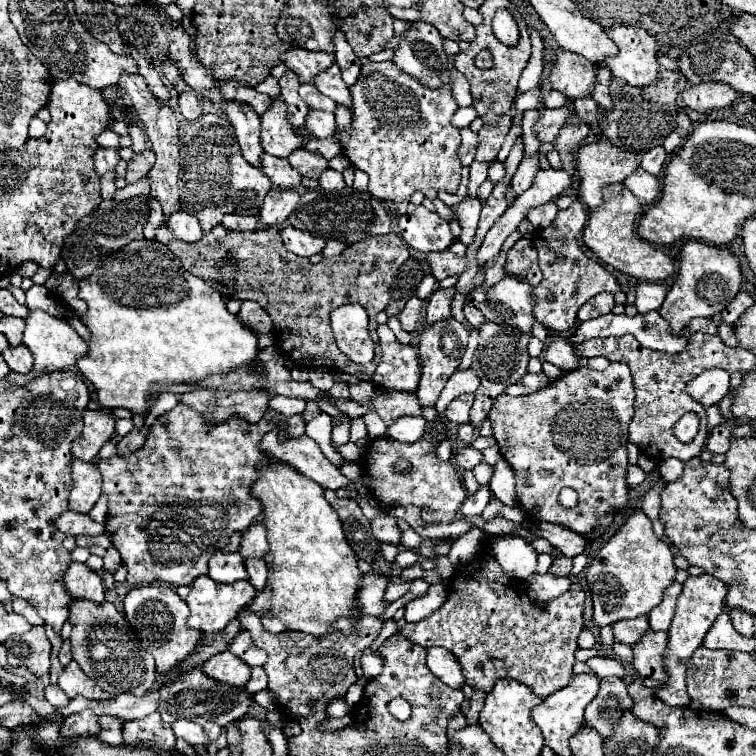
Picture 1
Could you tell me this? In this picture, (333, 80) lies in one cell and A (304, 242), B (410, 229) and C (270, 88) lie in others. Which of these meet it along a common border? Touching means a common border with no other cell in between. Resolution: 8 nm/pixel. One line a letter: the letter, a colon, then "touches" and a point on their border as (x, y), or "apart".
A: apart
B: apart
C: apart

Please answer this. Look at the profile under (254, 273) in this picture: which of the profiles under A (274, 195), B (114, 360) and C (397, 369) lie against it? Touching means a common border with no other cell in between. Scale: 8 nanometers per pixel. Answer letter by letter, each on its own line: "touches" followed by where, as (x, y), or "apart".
A: touches (273, 226)
B: touches (187, 270)
C: touches (378, 363)

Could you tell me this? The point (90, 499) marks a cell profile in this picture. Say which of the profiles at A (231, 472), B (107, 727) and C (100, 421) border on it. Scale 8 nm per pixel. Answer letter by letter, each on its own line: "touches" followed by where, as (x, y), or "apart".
A: touches (101, 476)
B: apart
C: touches (83, 460)

